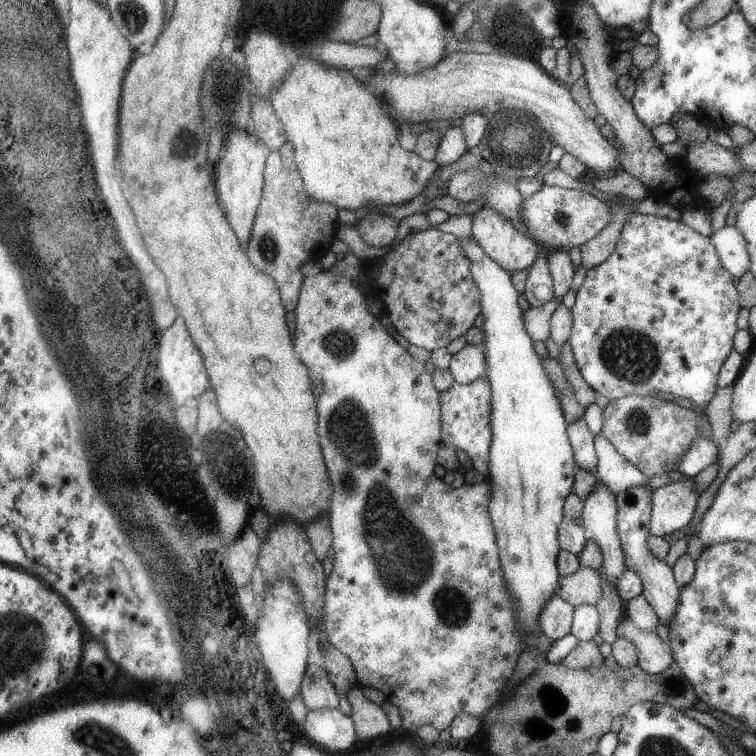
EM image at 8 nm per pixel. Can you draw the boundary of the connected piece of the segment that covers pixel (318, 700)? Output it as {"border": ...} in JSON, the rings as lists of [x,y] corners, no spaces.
{"border":[[[308,664],[302,684],[301,696],[308,710],[337,708],[342,694],[330,682],[324,667]]]}

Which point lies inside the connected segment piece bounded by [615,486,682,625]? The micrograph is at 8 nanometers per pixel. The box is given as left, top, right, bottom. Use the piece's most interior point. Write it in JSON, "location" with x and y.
{"location":[661,589]}

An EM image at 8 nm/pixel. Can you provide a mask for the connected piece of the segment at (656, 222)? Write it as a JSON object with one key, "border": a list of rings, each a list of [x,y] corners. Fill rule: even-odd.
{"border":[[[642,213],[632,214],[624,225],[623,234],[614,253],[603,262],[602,265],[587,270],[582,286],[576,291],[575,303],[570,312],[572,313],[572,326],[570,338],[567,342],[572,347],[574,360],[582,378],[590,385],[592,390],[608,398],[618,400],[628,395],[640,394],[640,384],[652,384],[654,392],[674,394],[676,398],[690,400],[698,414],[705,414],[706,406],[712,397],[718,392],[719,374],[724,362],[734,352],[734,338],[738,332],[736,328],[736,316],[740,312],[738,302],[738,288],[734,286],[734,278],[728,274],[728,270],[720,262],[718,251],[715,249],[711,237],[702,236],[696,230],[692,230],[684,221],[675,221],[657,215],[645,215]]]}

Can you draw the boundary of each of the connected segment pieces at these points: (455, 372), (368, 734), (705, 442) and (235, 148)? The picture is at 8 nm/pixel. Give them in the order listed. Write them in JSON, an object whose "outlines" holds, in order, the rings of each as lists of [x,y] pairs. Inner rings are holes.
{"outlines":[[[[466,344],[452,355],[449,370],[455,382],[470,384],[487,374],[486,354],[480,345]]],[[[360,685],[354,686],[345,695],[352,707],[351,718],[354,721],[357,740],[372,742],[376,738],[386,738],[393,731],[388,716],[381,705],[364,696],[362,689]]],[[[700,436],[700,440],[684,454],[683,461],[680,462],[679,471],[684,476],[694,478],[698,476],[708,466],[714,466],[719,461],[719,447],[713,439]]],[[[246,130],[232,131],[226,140],[224,154],[216,162],[216,190],[219,193],[220,202],[224,204],[224,212],[234,226],[235,233],[244,240],[248,246],[251,240],[251,230],[254,228],[256,212],[262,200],[264,186],[263,174],[267,158],[271,154],[271,148],[254,133]]]]}

